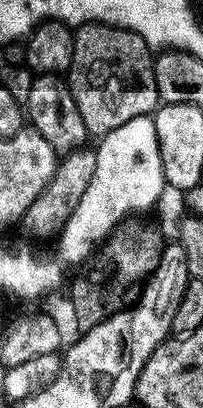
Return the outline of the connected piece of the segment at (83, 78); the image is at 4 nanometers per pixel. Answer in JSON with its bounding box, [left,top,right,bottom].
[66,23,161,135]

